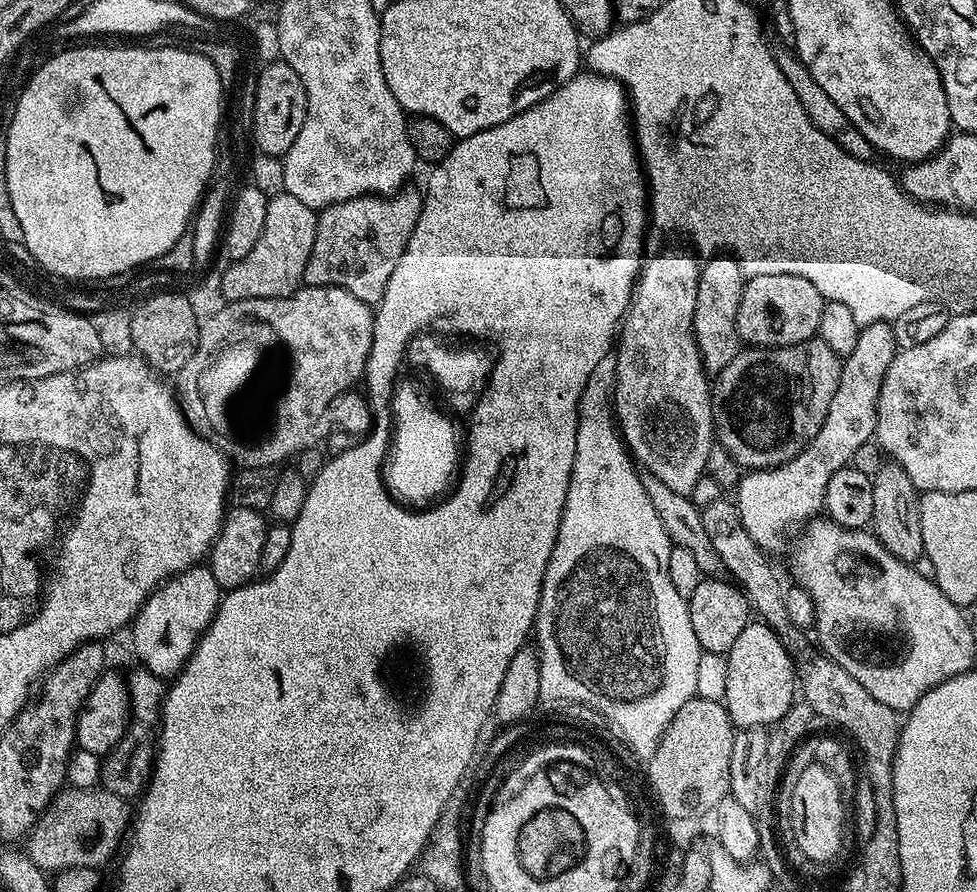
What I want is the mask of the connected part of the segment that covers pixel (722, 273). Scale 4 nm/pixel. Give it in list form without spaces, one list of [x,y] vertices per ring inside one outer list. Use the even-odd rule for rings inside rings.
[[[731,254],[713,255],[700,269],[698,290],[694,298],[692,333],[704,363],[704,370],[709,374],[719,374],[723,368],[730,366],[730,362],[734,362],[734,358],[741,350],[738,305],[742,303],[745,279],[743,264]]]

